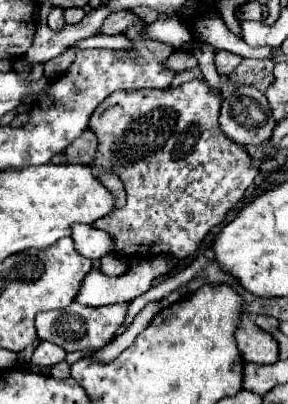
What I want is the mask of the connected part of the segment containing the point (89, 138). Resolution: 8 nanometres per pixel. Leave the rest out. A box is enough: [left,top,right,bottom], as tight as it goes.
[65,131,97,165]

